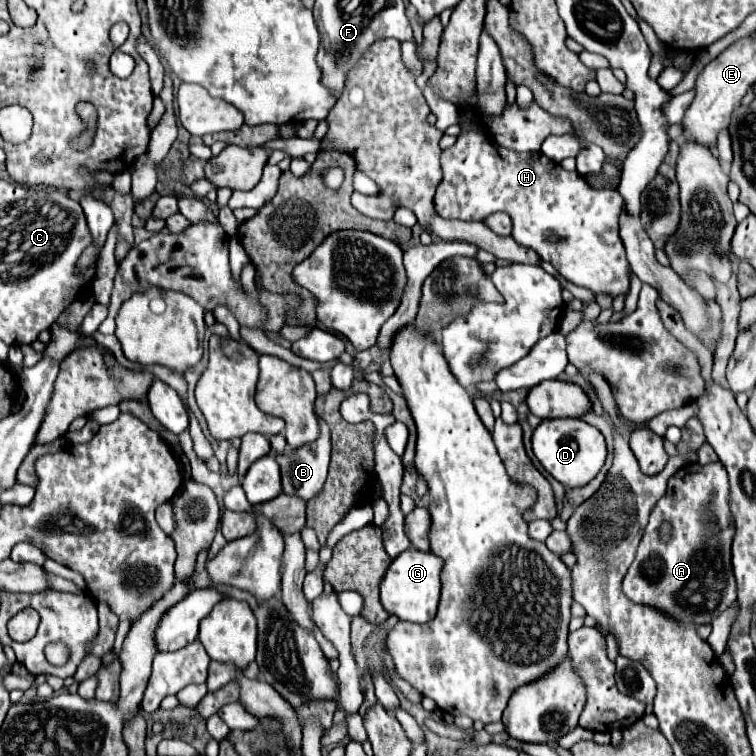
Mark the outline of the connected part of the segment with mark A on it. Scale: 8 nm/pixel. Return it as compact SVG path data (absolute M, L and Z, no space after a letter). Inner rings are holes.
M720 461L709 465L691 463L683 467L679 473L683 473L683 477L669 479L669 491L657 501L657 505L651 511L649 525L645 527L635 561L631 563L623 579L623 593L633 603L653 607L681 625L699 627L709 625L737 599L735 577L731 569L731 541L735 535L735 527L729 511L729 480L727 471ZM661 521L669 521L673 525L673 535L669 543L661 543L657 535L657 527L661 525Z

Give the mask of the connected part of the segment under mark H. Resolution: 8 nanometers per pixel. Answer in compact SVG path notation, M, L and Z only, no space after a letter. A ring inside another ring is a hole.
M461 129L457 143L451 149L445 149L441 155L443 181L435 193L437 213L445 219L459 221L485 221L491 213L503 211L513 221L513 239L517 243L531 247L543 261L549 261L567 281L573 285L585 287L595 295L611 295L613 299L629 293L631 267L625 255L625 247L619 237L619 211L623 199L613 189L591 189L583 175L577 171L567 171L559 163L545 159L537 153L517 153L493 143L489 135L477 129Z

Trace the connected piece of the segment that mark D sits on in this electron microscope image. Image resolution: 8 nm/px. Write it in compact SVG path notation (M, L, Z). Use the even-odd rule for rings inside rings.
M545 419L533 431L533 453L545 471L565 487L585 487L603 469L607 461L607 443L603 433L583 419Z

